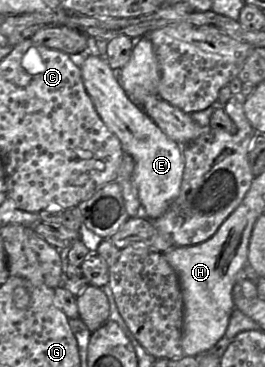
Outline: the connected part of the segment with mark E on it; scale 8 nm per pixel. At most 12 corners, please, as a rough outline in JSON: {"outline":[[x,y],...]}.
{"outline":[[97,53],[79,59],[99,117],[134,159],[145,217],[180,192],[182,146],[130,100]]}

